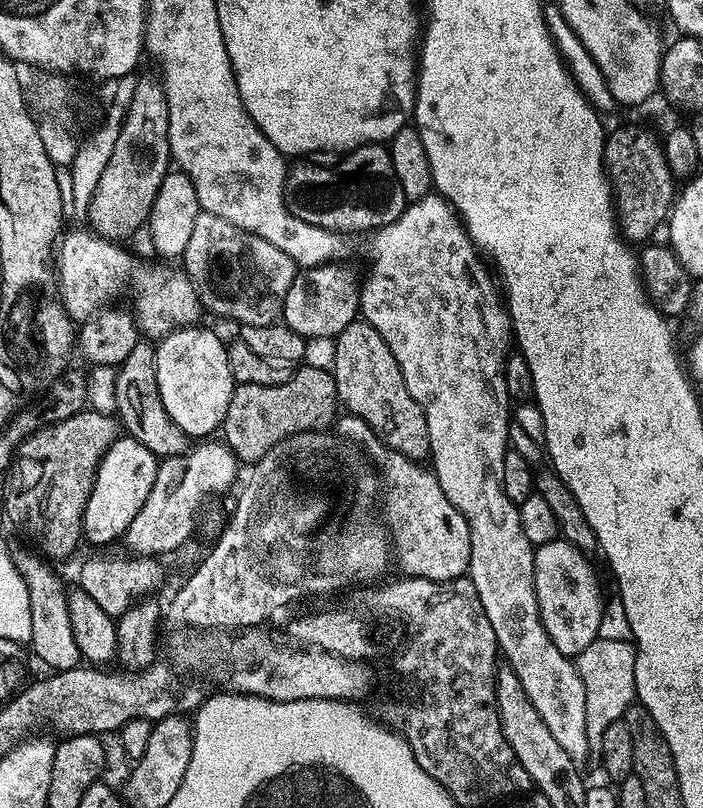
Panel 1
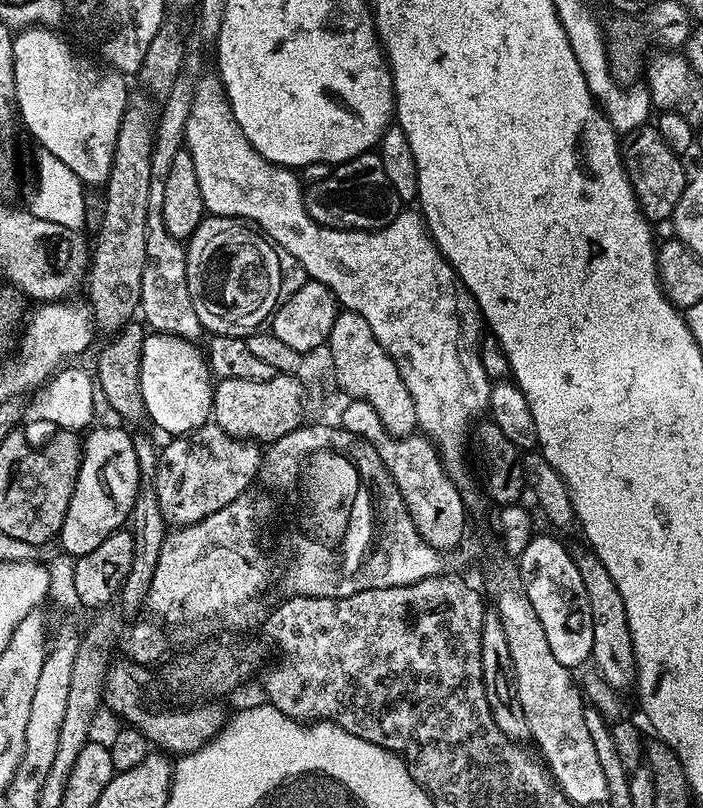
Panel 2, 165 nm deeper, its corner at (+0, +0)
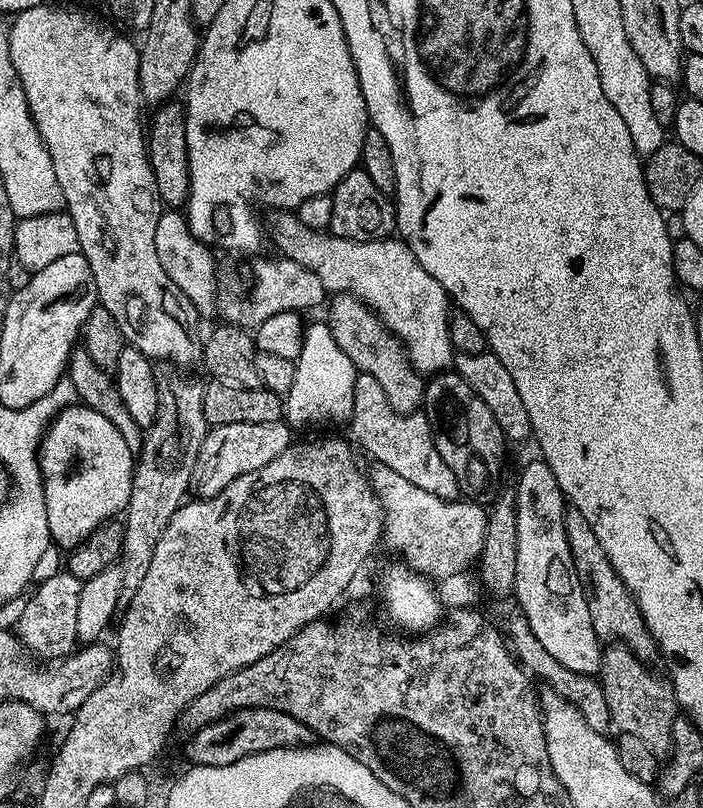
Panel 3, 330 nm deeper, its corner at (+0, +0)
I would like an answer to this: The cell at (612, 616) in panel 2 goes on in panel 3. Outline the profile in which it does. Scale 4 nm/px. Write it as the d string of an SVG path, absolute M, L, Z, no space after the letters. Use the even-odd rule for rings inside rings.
M612 642L600 653L598 679L606 694L606 706L610 706L613 725L620 732L642 738L658 758L664 758L673 750L671 730L678 717L678 705L671 679L659 680L648 668L651 667L625 644Z

